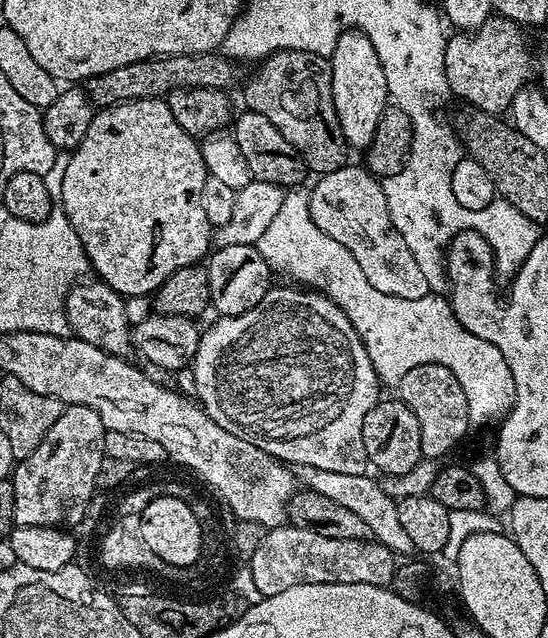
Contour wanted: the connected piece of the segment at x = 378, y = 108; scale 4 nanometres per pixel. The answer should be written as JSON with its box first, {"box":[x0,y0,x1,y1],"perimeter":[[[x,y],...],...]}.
{"box":[329,31,390,151],"perimeter":[[[350,31],[332,42],[333,57],[329,61],[331,91],[335,99],[335,115],[339,115],[339,127],[350,150],[363,151],[375,139],[375,127],[390,104],[387,91],[387,75],[383,75],[383,63],[375,55],[375,47],[367,35]]]}

